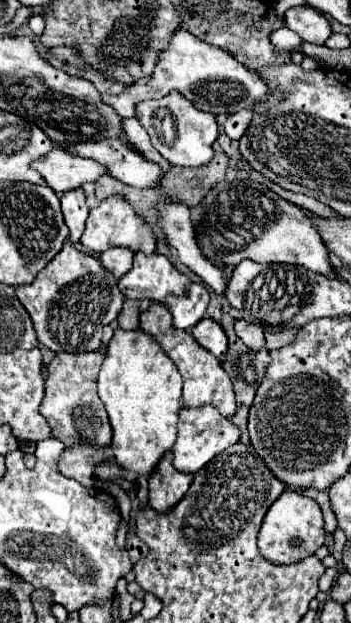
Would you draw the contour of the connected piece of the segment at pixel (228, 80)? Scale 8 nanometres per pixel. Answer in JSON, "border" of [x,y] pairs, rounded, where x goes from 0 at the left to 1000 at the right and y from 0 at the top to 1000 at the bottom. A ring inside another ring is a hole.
{"border":[[[510,47],[499,50],[499,56],[487,56],[487,69],[476,72],[476,79],[453,85],[425,130],[396,127],[345,152],[293,149],[293,162],[305,162],[305,169],[316,169],[345,185],[345,191],[368,191],[385,185],[385,169],[396,162],[459,159],[487,146],[510,146],[516,152],[527,152],[527,159],[556,165],[556,172],[607,185],[658,185],[687,175],[715,175],[726,165],[761,159],[761,140],[726,114],[704,111],[647,82],[601,75],[538,50]]]}

